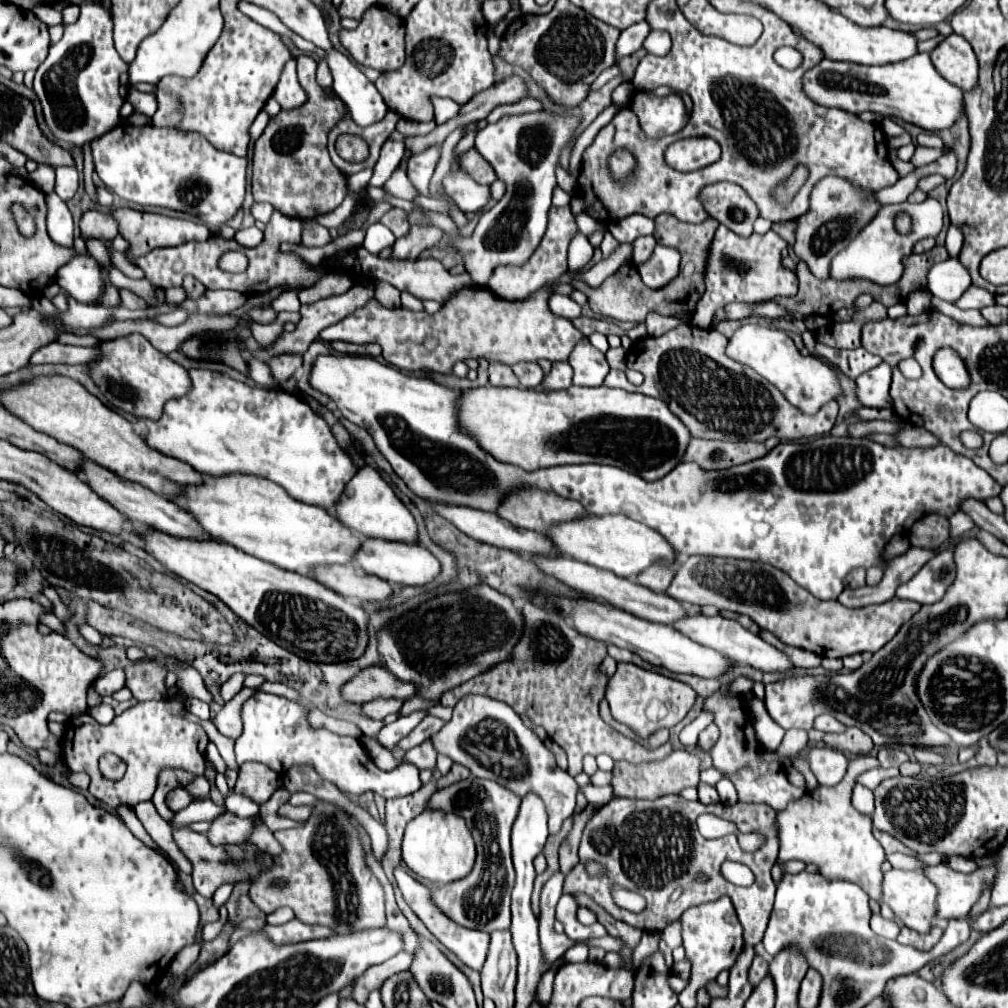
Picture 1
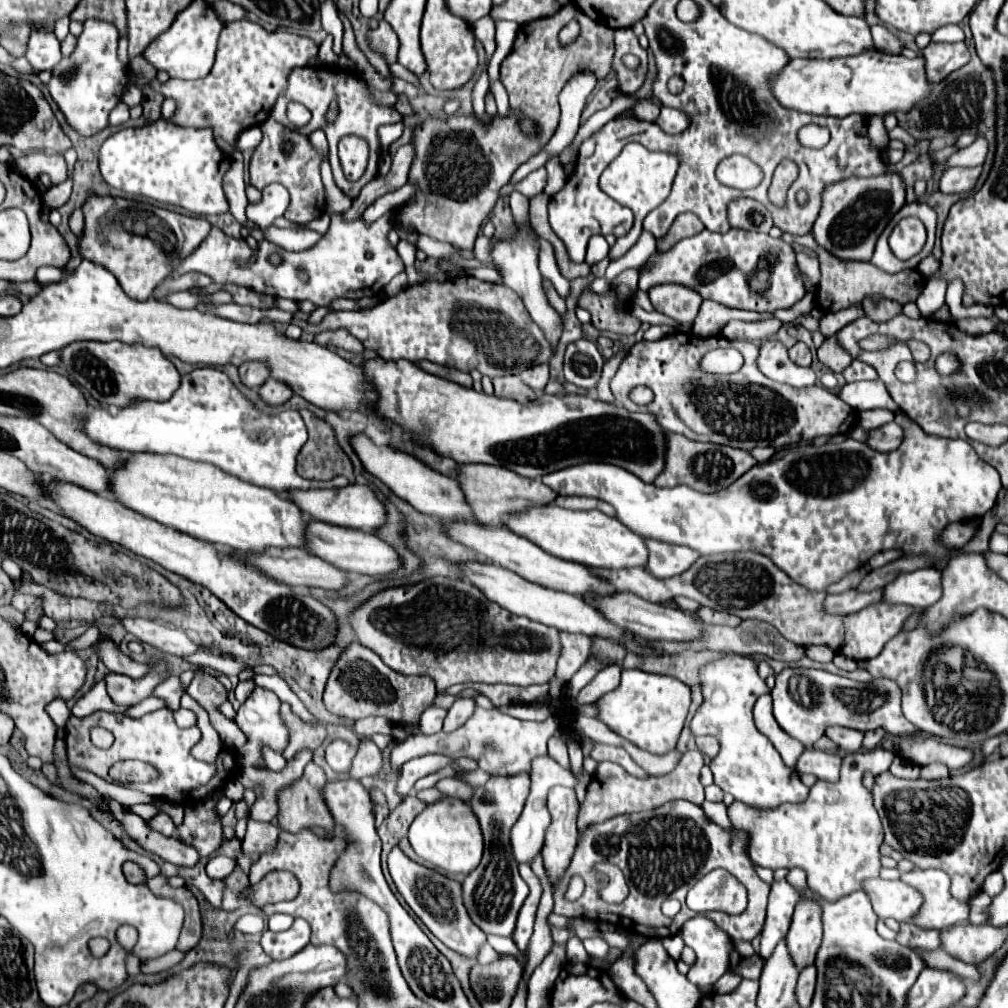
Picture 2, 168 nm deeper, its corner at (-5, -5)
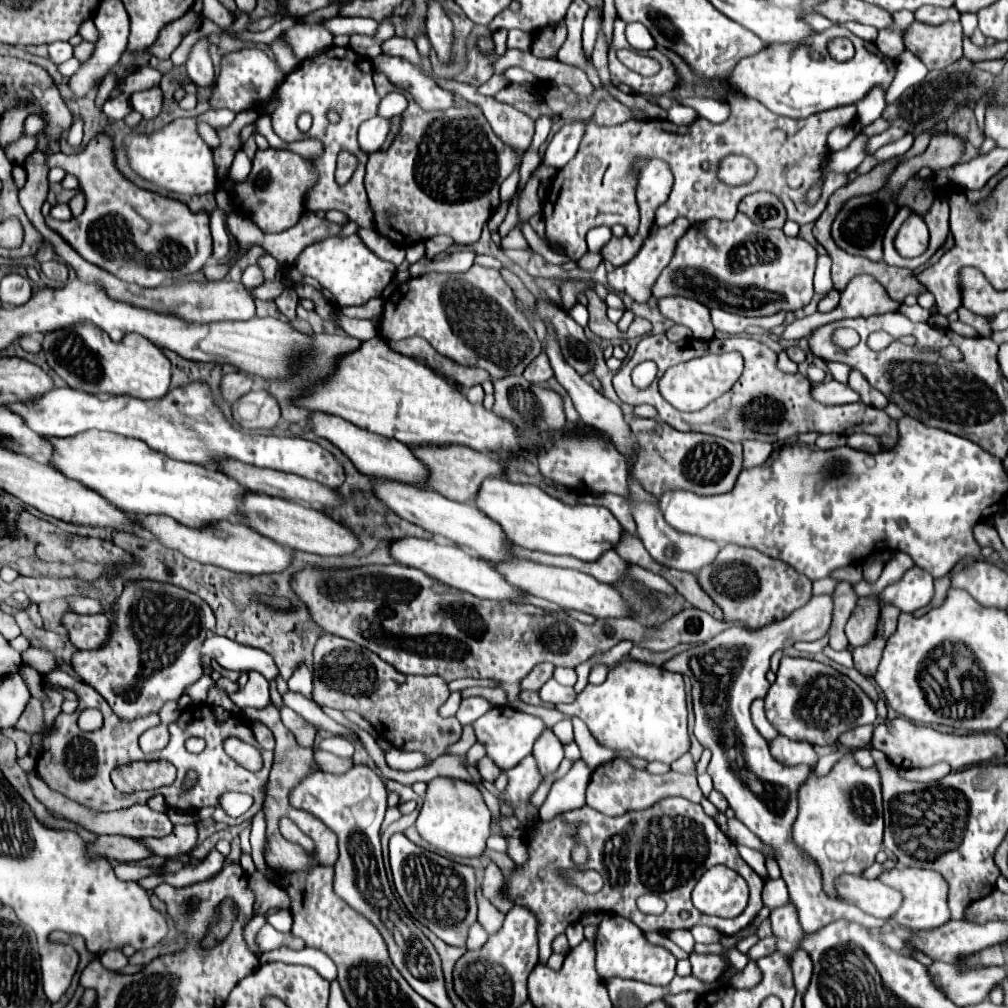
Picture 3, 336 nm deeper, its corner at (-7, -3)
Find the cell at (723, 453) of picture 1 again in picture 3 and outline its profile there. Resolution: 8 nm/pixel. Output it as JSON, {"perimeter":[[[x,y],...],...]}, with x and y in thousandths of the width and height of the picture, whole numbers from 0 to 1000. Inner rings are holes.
{"perimeter":[[[625,416],[627,432],[633,438],[635,449],[629,461],[629,473],[655,493],[661,487],[687,487],[690,491],[712,491],[728,483],[730,473],[736,465],[736,441],[720,438],[716,434],[698,432],[698,430],[677,430],[653,416]]]}

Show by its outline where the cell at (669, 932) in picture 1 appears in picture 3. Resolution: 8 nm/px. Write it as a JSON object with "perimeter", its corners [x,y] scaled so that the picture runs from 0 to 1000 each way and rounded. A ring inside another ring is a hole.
{"perimeter":[[[685,947],[687,967],[692,969],[696,975],[708,975],[716,963],[720,961],[722,953],[716,947]]]}

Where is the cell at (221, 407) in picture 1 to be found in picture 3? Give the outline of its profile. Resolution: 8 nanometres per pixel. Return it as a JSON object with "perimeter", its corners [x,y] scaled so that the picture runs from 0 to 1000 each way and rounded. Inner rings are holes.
{"perimeter":[[[188,380],[185,384],[177,384],[171,386],[167,392],[163,392],[159,398],[155,398],[153,402],[149,398],[141,398],[135,394],[111,394],[111,396],[97,396],[95,392],[87,392],[83,388],[75,388],[69,384],[63,386],[52,386],[46,392],[38,394],[38,396],[30,396],[30,398],[18,398],[8,402],[8,406],[12,406],[12,410],[20,412],[22,418],[26,420],[26,424],[30,424],[32,428],[40,430],[40,432],[54,432],[54,434],[67,434],[67,432],[75,432],[87,426],[97,426],[97,428],[109,428],[109,430],[117,430],[123,434],[133,434],[143,438],[149,445],[155,445],[171,455],[177,457],[190,457],[190,459],[198,459],[198,461],[208,461],[214,455],[222,455],[222,453],[230,453],[254,463],[266,463],[266,465],[274,465],[274,467],[282,467],[282,469],[292,469],[298,471],[302,475],[310,475],[315,477],[323,483],[335,483],[341,477],[341,465],[337,463],[337,459],[317,441],[298,436],[298,434],[260,434],[260,432],[244,432],[238,426],[234,426],[226,416],[222,416],[222,412],[216,408],[216,404],[212,402],[212,394],[208,392],[208,386],[202,380]]]}

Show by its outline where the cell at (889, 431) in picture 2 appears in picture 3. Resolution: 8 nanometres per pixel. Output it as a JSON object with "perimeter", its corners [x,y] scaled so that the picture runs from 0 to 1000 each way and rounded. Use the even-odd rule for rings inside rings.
{"perimeter":[[[857,430],[841,432],[839,441],[845,445],[851,445],[851,447],[859,447],[859,449],[873,449],[873,439],[869,438],[869,434],[857,432]]]}

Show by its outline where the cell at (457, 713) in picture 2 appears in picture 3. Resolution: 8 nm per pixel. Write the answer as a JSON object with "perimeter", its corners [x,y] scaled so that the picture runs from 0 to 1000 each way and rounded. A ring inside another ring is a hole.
{"perimeter":[[[464,691],[464,693],[458,693],[458,699],[456,699],[452,711],[458,719],[466,719],[472,713],[476,713],[480,707],[484,707],[486,703],[490,703],[490,699],[486,695],[482,695],[480,691]]]}

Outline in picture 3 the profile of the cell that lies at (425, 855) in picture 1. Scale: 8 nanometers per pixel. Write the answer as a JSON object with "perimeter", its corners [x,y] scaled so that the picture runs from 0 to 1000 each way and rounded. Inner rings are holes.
{"perimeter":[[[433,771],[425,777],[413,822],[433,844],[448,846],[454,850],[476,850],[482,842],[482,832],[486,830],[486,805],[470,777]]]}

